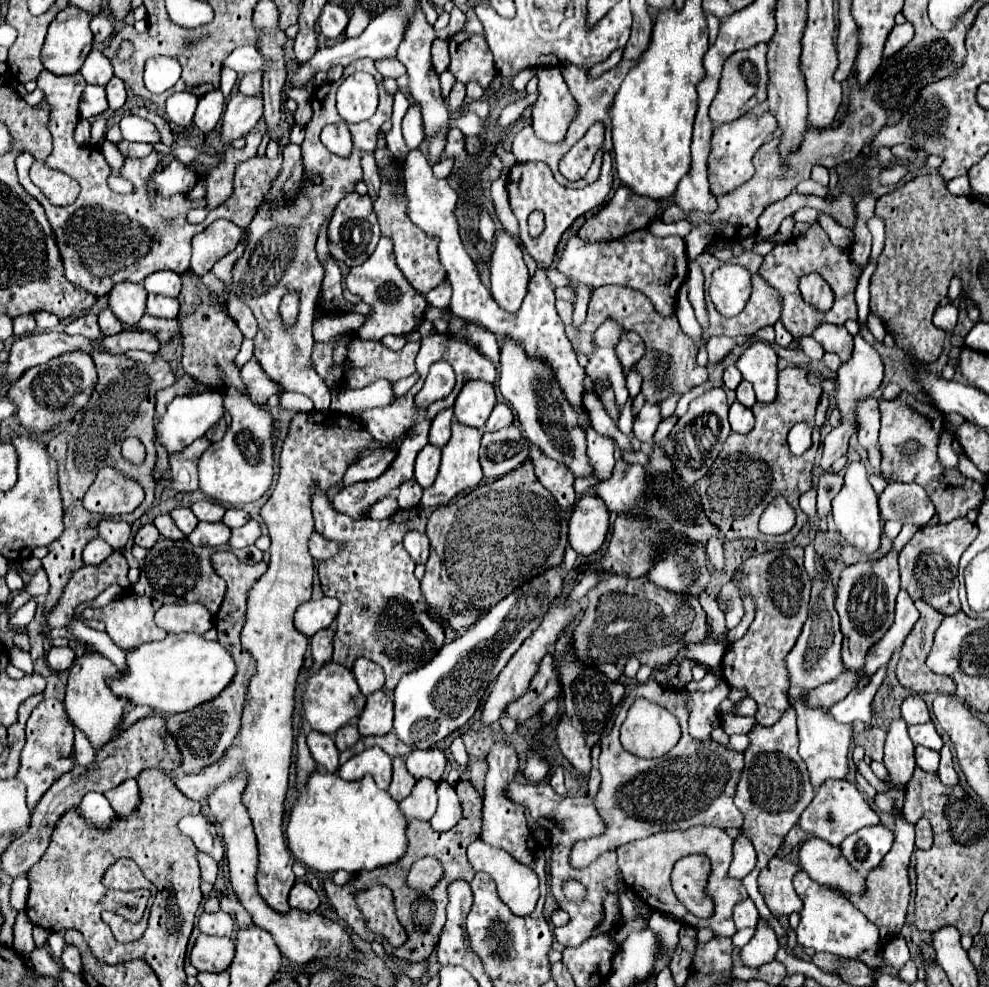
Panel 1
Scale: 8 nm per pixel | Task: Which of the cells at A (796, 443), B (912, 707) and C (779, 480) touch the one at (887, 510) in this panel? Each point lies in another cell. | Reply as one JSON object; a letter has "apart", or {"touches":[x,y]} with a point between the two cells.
{"A":"apart","B":"apart","C":"apart"}

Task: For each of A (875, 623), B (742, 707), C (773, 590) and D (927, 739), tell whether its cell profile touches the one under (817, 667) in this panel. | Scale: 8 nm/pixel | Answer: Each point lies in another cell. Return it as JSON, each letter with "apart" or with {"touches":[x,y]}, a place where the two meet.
{"A":{"touches":[839,626]},"B":"apart","C":{"touches":[796,642]},"D":"apart"}

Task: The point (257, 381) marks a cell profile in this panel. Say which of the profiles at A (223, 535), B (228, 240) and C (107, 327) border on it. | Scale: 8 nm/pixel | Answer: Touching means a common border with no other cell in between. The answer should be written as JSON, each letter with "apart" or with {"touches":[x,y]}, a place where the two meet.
{"A":"apart","B":"apart","C":"apart"}

